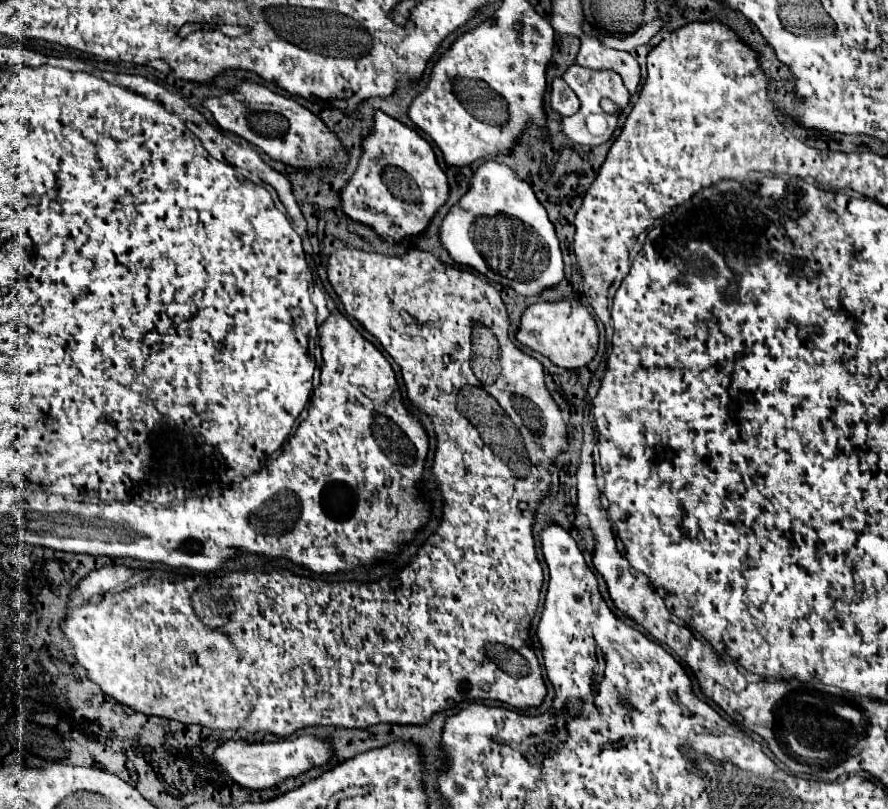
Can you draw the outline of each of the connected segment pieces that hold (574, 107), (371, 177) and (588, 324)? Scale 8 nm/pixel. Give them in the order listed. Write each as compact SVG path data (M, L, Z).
M554 78L554 86L552 86L552 108L556 112L560 112L562 116L570 116L570 114L578 112L578 108L580 108L578 96L568 88L568 84L562 78Z
M376 110L374 132L364 138L362 148L358 170L342 190L342 210L352 220L370 226L380 238L400 242L406 236L424 234L450 192L432 146L418 132Z
M574 298L562 300L562 302L544 302L544 304L534 304L526 308L522 314L522 324L516 334L518 342L524 346L532 348L534 352L540 352L546 356L552 364L568 370L576 370L586 366L598 348L598 328L592 318L592 314Z

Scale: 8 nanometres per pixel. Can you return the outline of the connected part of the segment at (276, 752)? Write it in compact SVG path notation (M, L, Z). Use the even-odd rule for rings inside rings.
M296 736L280 742L248 742L248 740L228 740L214 752L216 762L234 778L240 786L260 790L278 784L280 780L300 776L302 772L322 766L332 758L332 748L328 742L314 736Z

